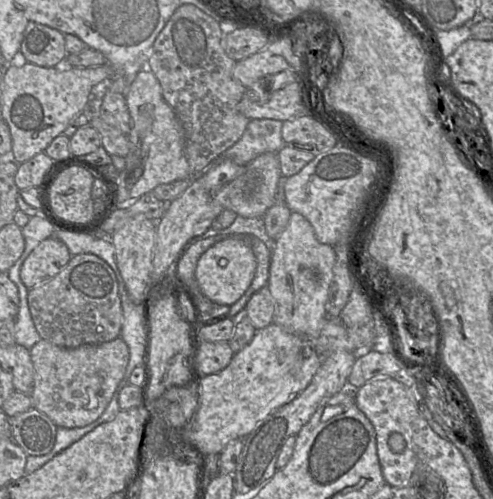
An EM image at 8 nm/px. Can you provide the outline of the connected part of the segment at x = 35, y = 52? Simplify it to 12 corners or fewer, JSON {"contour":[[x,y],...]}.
{"contour":[[34,21],[21,52],[55,67],[67,57],[65,34]]}

